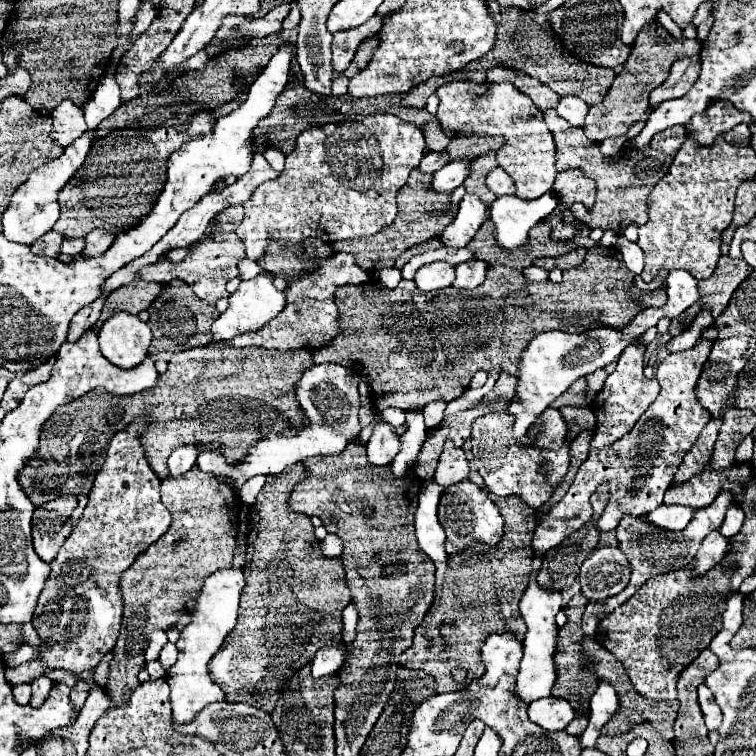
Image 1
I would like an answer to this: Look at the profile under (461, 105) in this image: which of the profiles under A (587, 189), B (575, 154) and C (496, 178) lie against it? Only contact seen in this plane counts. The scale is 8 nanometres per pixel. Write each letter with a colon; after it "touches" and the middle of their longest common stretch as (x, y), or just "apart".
A: touches (554, 180)
B: touches (553, 140)
C: touches (510, 178)

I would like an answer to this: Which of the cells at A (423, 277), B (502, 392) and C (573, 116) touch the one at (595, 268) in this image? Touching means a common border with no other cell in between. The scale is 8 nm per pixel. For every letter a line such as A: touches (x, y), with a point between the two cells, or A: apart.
A: touches (429, 291)
B: touches (509, 373)
C: apart

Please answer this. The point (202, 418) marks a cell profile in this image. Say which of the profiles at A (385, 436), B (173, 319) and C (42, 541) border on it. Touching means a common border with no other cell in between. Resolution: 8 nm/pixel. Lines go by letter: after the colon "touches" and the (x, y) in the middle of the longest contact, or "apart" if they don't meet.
A: apart
B: touches (176, 353)
C: touches (56, 498)

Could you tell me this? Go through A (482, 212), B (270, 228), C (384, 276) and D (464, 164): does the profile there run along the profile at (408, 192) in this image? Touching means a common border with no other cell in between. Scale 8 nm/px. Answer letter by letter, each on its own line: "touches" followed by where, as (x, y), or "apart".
A: touches (451, 222)
B: touches (387, 224)
C: touches (383, 268)
D: touches (437, 190)

